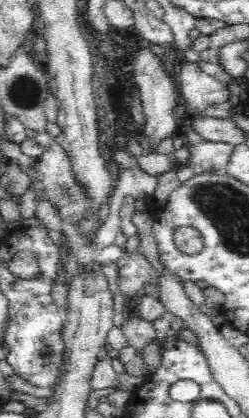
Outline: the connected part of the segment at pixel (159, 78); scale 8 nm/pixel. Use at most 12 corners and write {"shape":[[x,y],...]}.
{"shape":[[149,45],[137,47],[131,74],[146,117],[149,152],[179,133],[179,88]]}

